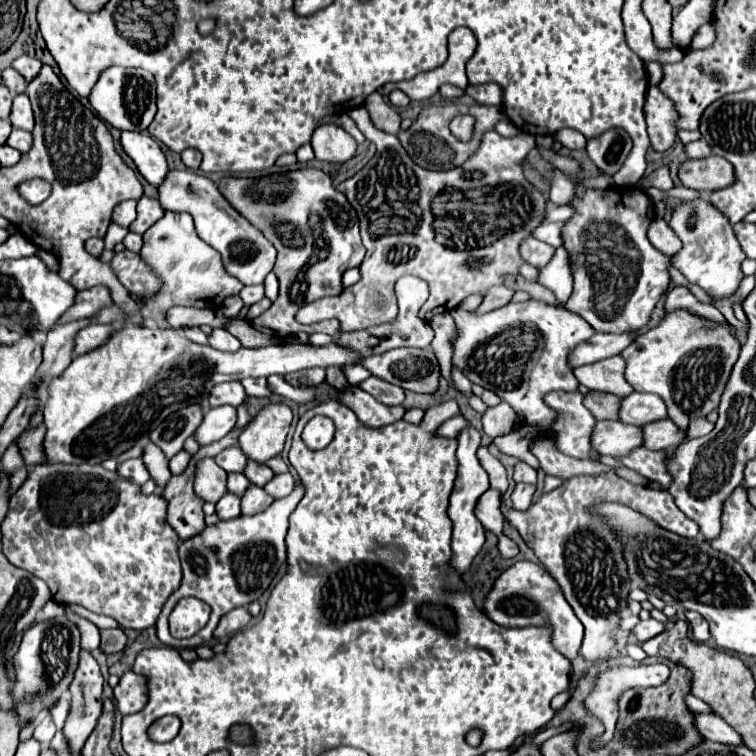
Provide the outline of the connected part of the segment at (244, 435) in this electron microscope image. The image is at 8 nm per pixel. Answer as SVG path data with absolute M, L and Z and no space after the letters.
M269 404L239 434L239 446L247 458L265 462L281 454L293 414L285 404Z

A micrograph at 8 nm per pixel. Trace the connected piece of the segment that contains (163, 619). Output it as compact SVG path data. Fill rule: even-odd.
M299 484L289 496L275 500L267 510L253 516L237 516L233 520L217 522L215 526L207 526L199 536L181 542L179 558L183 568L181 586L167 598L163 610L157 620L157 638L173 648L197 648L213 638L213 630L223 614L233 608L247 606L261 598L261 594L269 588L275 572L285 560L285 534L287 534L287 518L295 510L297 502L303 496L303 486ZM179 596L197 596L205 604L211 606L211 620L207 626L197 632L193 638L177 640L169 634L168 618L175 607Z

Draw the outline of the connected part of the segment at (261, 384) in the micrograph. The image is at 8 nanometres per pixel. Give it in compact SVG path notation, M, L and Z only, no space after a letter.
M245 378L241 380L241 384L245 384L245 392L249 396L271 396L273 394L265 378Z

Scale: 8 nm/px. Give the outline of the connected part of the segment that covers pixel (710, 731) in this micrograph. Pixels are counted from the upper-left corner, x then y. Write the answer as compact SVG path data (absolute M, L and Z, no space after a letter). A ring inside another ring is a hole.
M693 712L693 724L699 730L699 734L705 736L707 740L721 744L741 744L741 736L733 728L729 728L725 720L719 718L717 714Z

